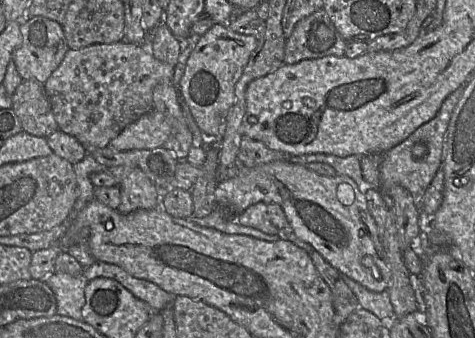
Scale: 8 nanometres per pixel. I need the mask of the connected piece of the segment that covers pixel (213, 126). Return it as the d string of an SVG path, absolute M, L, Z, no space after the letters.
M215 24L204 35L202 35L200 37L195 48L191 52L191 54L188 58L187 64L186 64L184 74L183 74L181 80L180 80L178 91L179 91L180 95L183 97L184 101L186 102L196 124L198 125L200 130L203 132L204 142L205 142L205 138L207 138L208 140L212 140L212 141L216 141L216 139L221 141L221 136L223 135L225 128L226 128L227 116L229 114L230 109L232 108L232 106L235 103L235 87L236 87L236 84L239 81L240 77L242 76L243 71L248 64L250 56L252 55L252 53L257 48L258 41L259 40L252 35L244 35L244 34L236 33L236 32L232 31L231 29L229 29L224 24Z

